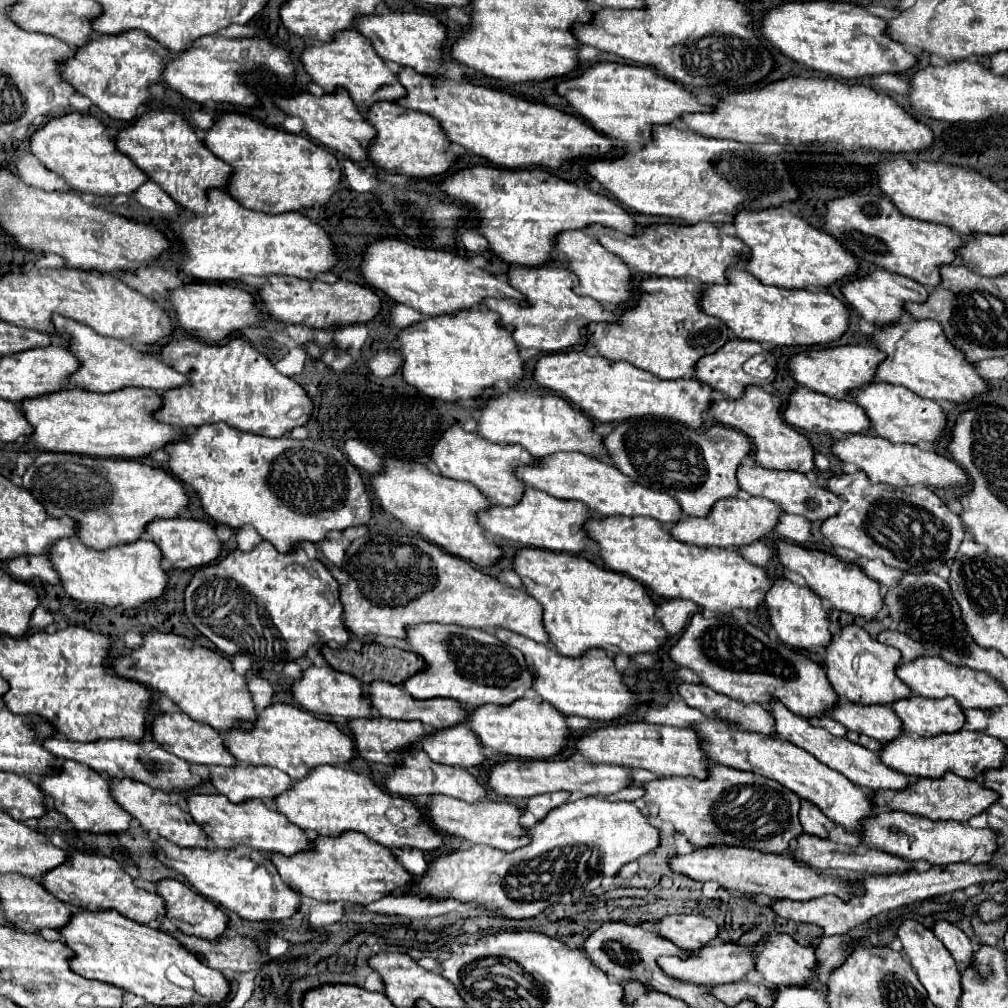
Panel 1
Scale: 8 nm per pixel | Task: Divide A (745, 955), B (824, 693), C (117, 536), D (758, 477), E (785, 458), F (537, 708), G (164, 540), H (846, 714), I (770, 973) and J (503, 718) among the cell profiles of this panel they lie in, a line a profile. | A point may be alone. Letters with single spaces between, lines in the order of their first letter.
A
B
C
D
E
F J
G
H
I

